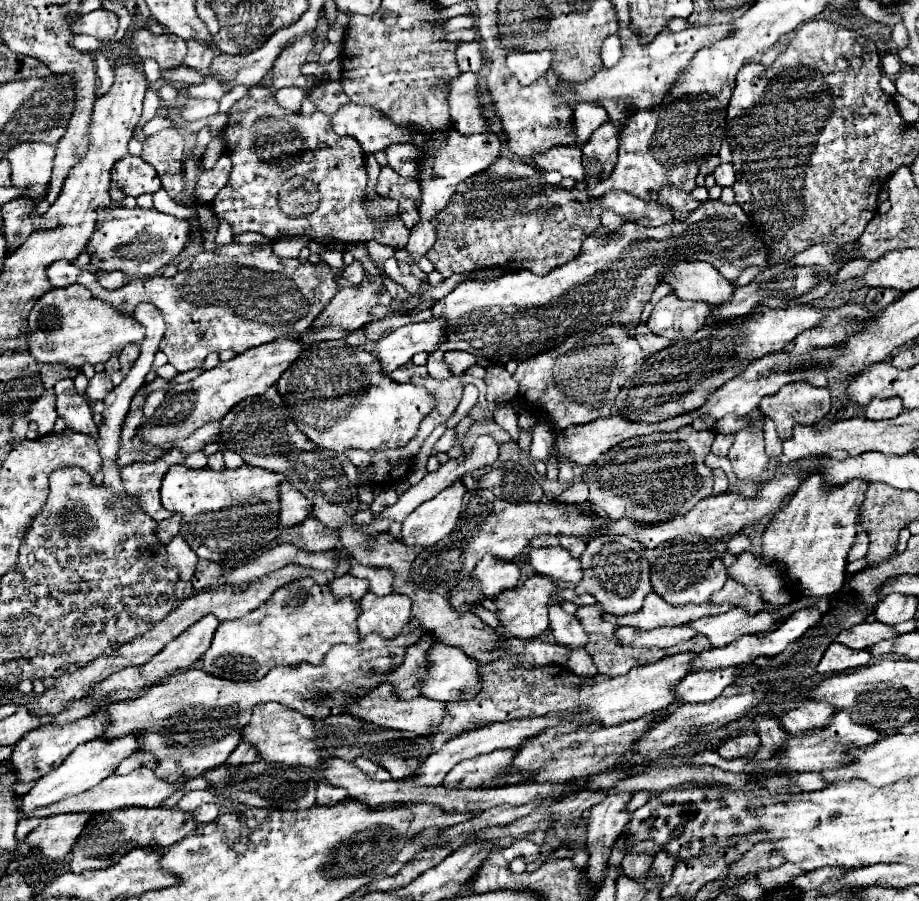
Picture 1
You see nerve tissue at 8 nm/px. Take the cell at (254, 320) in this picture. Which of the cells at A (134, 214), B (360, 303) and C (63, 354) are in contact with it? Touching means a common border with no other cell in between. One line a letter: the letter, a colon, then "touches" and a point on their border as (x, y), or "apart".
A: touches (143, 276)
B: touches (323, 308)
C: touches (95, 297)

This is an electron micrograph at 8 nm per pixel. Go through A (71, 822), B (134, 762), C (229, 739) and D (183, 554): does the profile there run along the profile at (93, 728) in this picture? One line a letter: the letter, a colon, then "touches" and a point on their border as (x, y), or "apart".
A: apart
B: apart
C: touches (104, 721)
D: apart

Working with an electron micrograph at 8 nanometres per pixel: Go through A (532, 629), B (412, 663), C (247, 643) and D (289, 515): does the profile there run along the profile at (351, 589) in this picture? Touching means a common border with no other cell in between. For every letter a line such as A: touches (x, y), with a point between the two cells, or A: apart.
A: apart
B: apart
C: touches (340, 597)
D: apart

